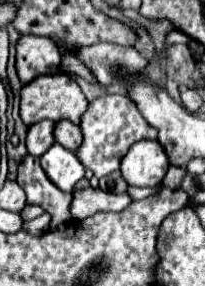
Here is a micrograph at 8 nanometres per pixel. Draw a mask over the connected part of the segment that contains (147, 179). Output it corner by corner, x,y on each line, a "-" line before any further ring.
137,141
121,161
123,179
131,187
157,187
169,167
169,159
159,141

